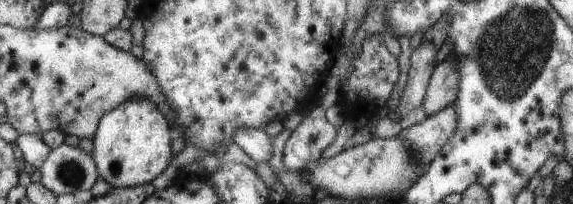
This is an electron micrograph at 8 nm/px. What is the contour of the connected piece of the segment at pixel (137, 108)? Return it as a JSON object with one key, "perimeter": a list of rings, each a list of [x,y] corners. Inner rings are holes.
{"perimeter":[[[136,96],[119,103],[101,120],[97,134],[92,139],[93,160],[99,176],[113,188],[143,186],[143,183],[154,182],[167,170],[173,157],[169,129],[166,113],[151,99]]]}

